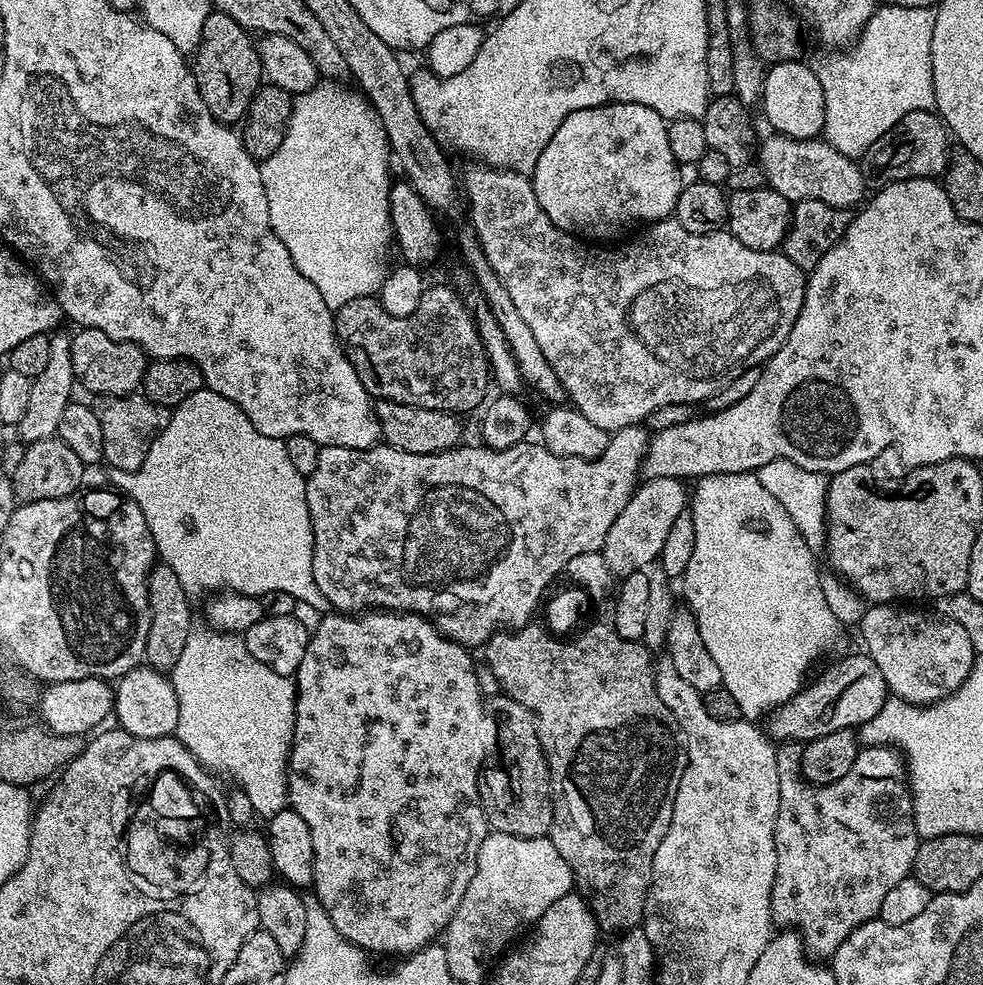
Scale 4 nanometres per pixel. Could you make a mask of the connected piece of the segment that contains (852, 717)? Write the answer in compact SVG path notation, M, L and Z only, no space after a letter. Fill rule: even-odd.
M867 654L844 656L832 664L813 684L807 683L786 703L773 708L767 717L766 732L776 742L807 742L847 728L859 730L890 699L886 678L874 658Z

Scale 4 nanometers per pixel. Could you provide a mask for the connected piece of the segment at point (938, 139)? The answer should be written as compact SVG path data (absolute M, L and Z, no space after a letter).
M914 110L897 124L890 126L867 153L866 176L876 186L902 182L903 180L926 180L943 177L950 159L950 133L948 125L935 111Z

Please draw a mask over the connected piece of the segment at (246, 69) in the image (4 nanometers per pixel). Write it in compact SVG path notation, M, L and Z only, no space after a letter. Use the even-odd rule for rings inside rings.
M213 10L208 13L202 26L200 45L195 50L194 59L196 85L210 114L214 114L219 124L239 125L265 79L253 33L234 22L234 18L230 18L225 12Z

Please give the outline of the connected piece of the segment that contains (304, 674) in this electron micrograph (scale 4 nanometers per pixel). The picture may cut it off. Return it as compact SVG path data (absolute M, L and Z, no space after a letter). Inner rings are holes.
M365 610L355 618L348 614L331 615L322 617L320 625L311 629L306 654L302 654L302 662L294 677L296 721L292 731L292 748L288 751L288 802L293 810L306 821L306 827L310 830L310 838L314 841L314 874L311 883L311 887L316 888L314 899L323 906L326 914L330 914L330 922L334 922L334 926L338 926L338 934L342 934L342 938L346 938L356 948L363 948L365 953L385 952L388 956L400 958L433 943L443 933L454 918L454 910L458 910L458 902L462 902L462 894L466 894L466 886L470 886L470 878L474 878L474 870L478 866L478 850L482 850L482 842L488 837L490 831L488 820L484 817L484 808L480 805L480 767L483 766L488 751L494 746L497 747L496 720L488 714L485 697L478 686L477 665L472 664L473 653L464 645L451 640L449 636L443 636L424 616L420 616L416 612L394 612L391 610Z

